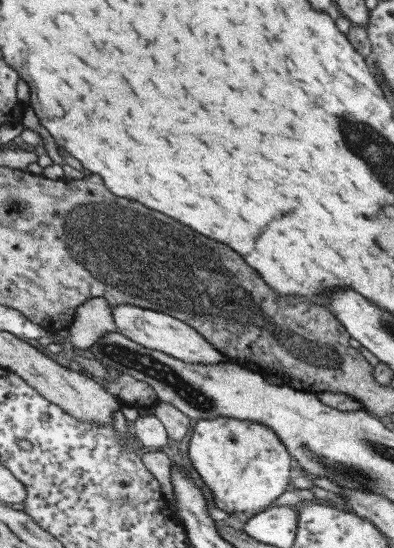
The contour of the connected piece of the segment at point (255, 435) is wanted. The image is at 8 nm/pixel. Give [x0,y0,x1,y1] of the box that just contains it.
[188,417,292,526]

